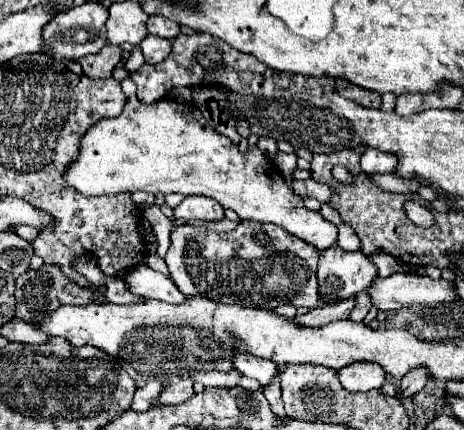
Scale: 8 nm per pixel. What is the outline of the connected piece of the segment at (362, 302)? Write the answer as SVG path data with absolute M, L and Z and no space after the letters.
M368 289L366 291L360 291L360 293L356 293L356 305L354 305L354 309L352 309L352 313L350 313L350 319L352 321L362 321L364 317L366 317L366 313L370 311L370 307L372 307L372 301L370 301L370 295L368 295Z

